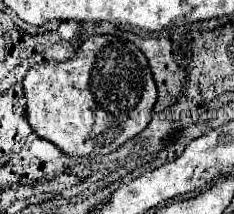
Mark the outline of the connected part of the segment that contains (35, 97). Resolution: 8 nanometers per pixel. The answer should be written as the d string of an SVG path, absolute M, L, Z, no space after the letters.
M93 36L87 38L77 50L75 58L61 64L43 64L33 66L25 80L25 98L27 98L27 120L33 132L53 142L61 152L69 156L93 156L93 154L111 154L127 140L141 134L151 122L151 110L157 102L157 86L143 52L133 46L129 40L119 36Z

